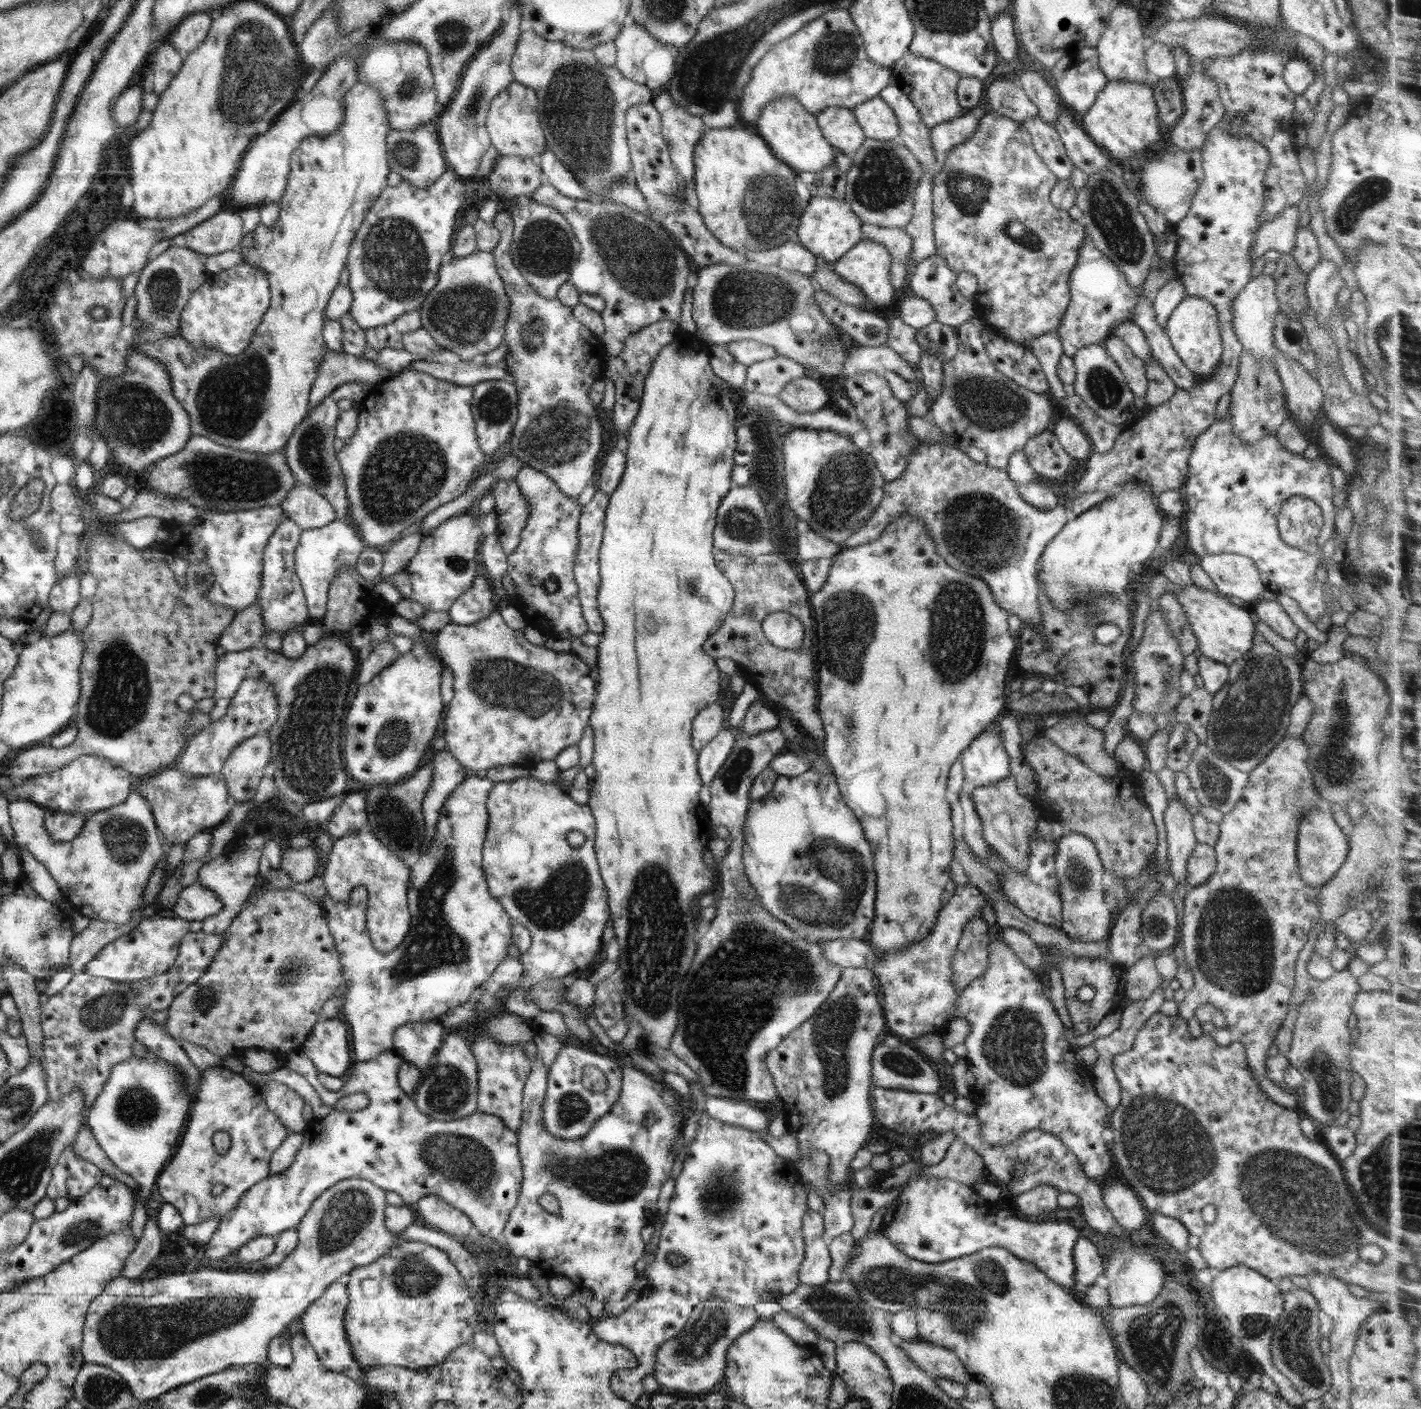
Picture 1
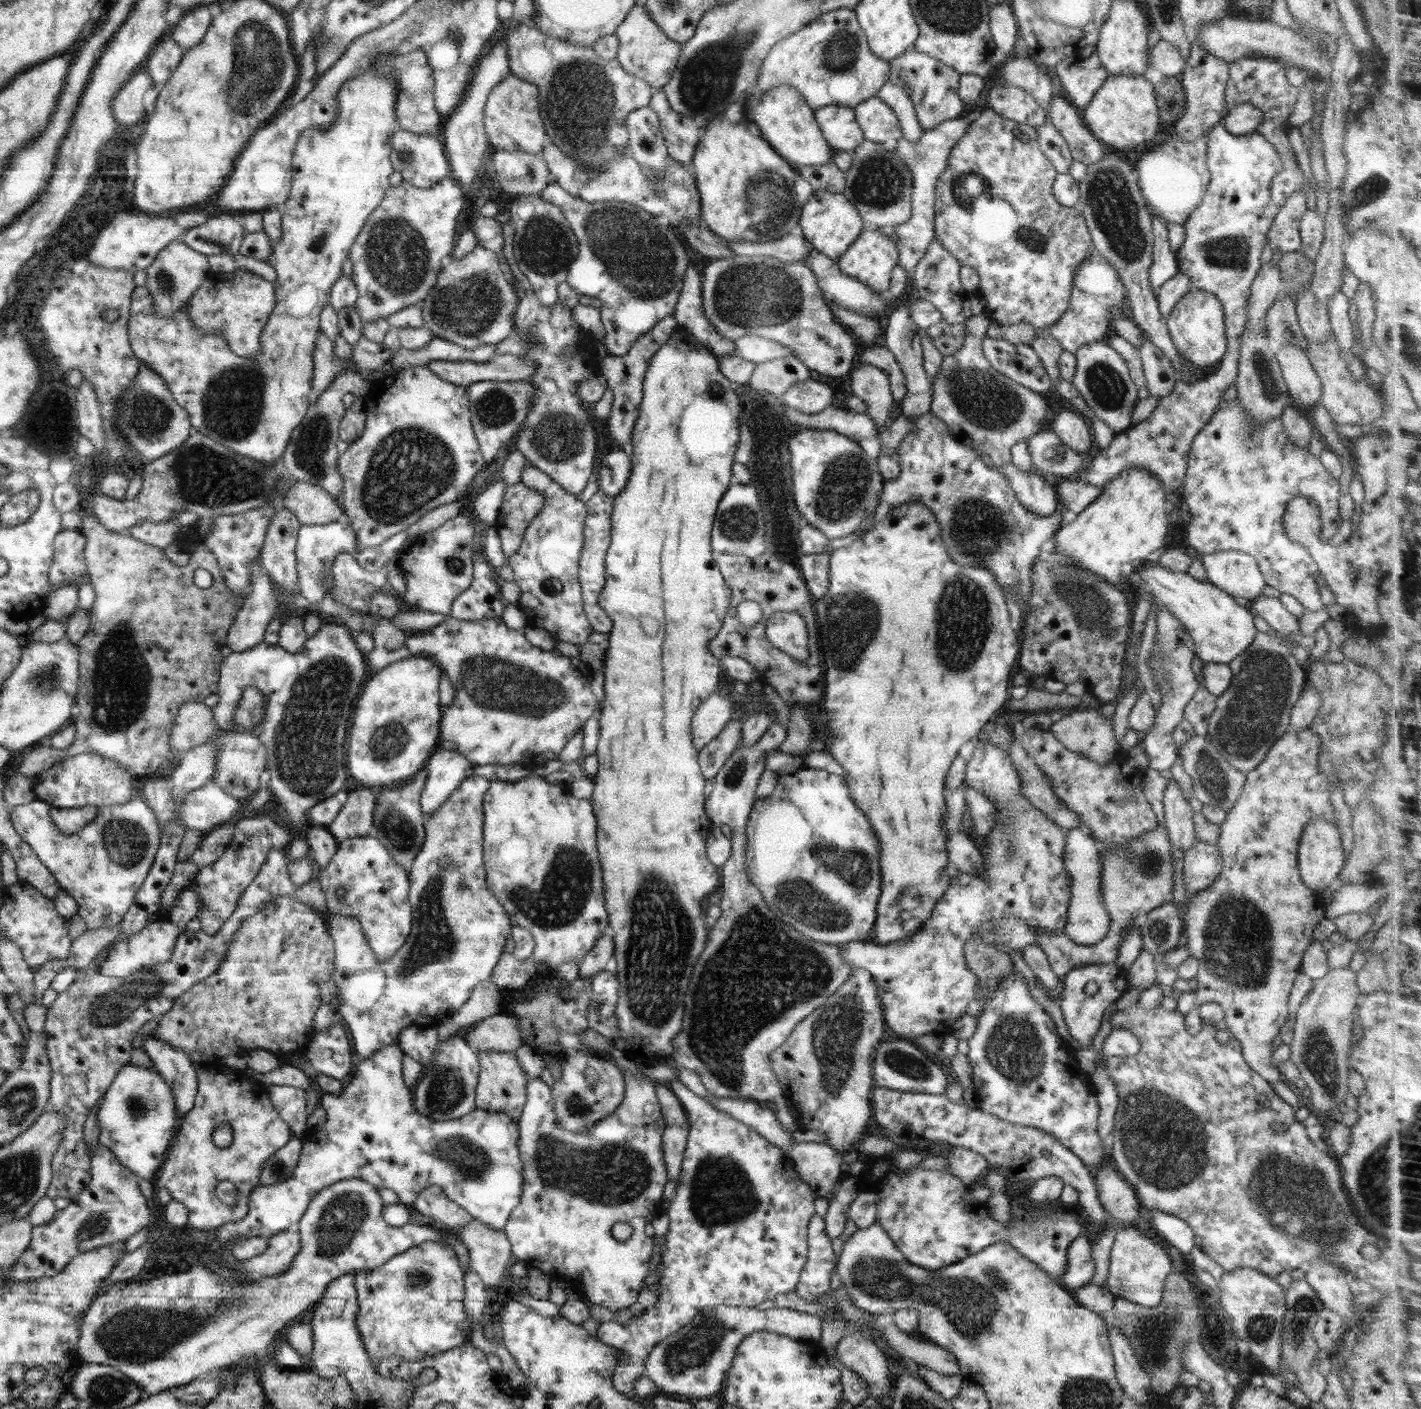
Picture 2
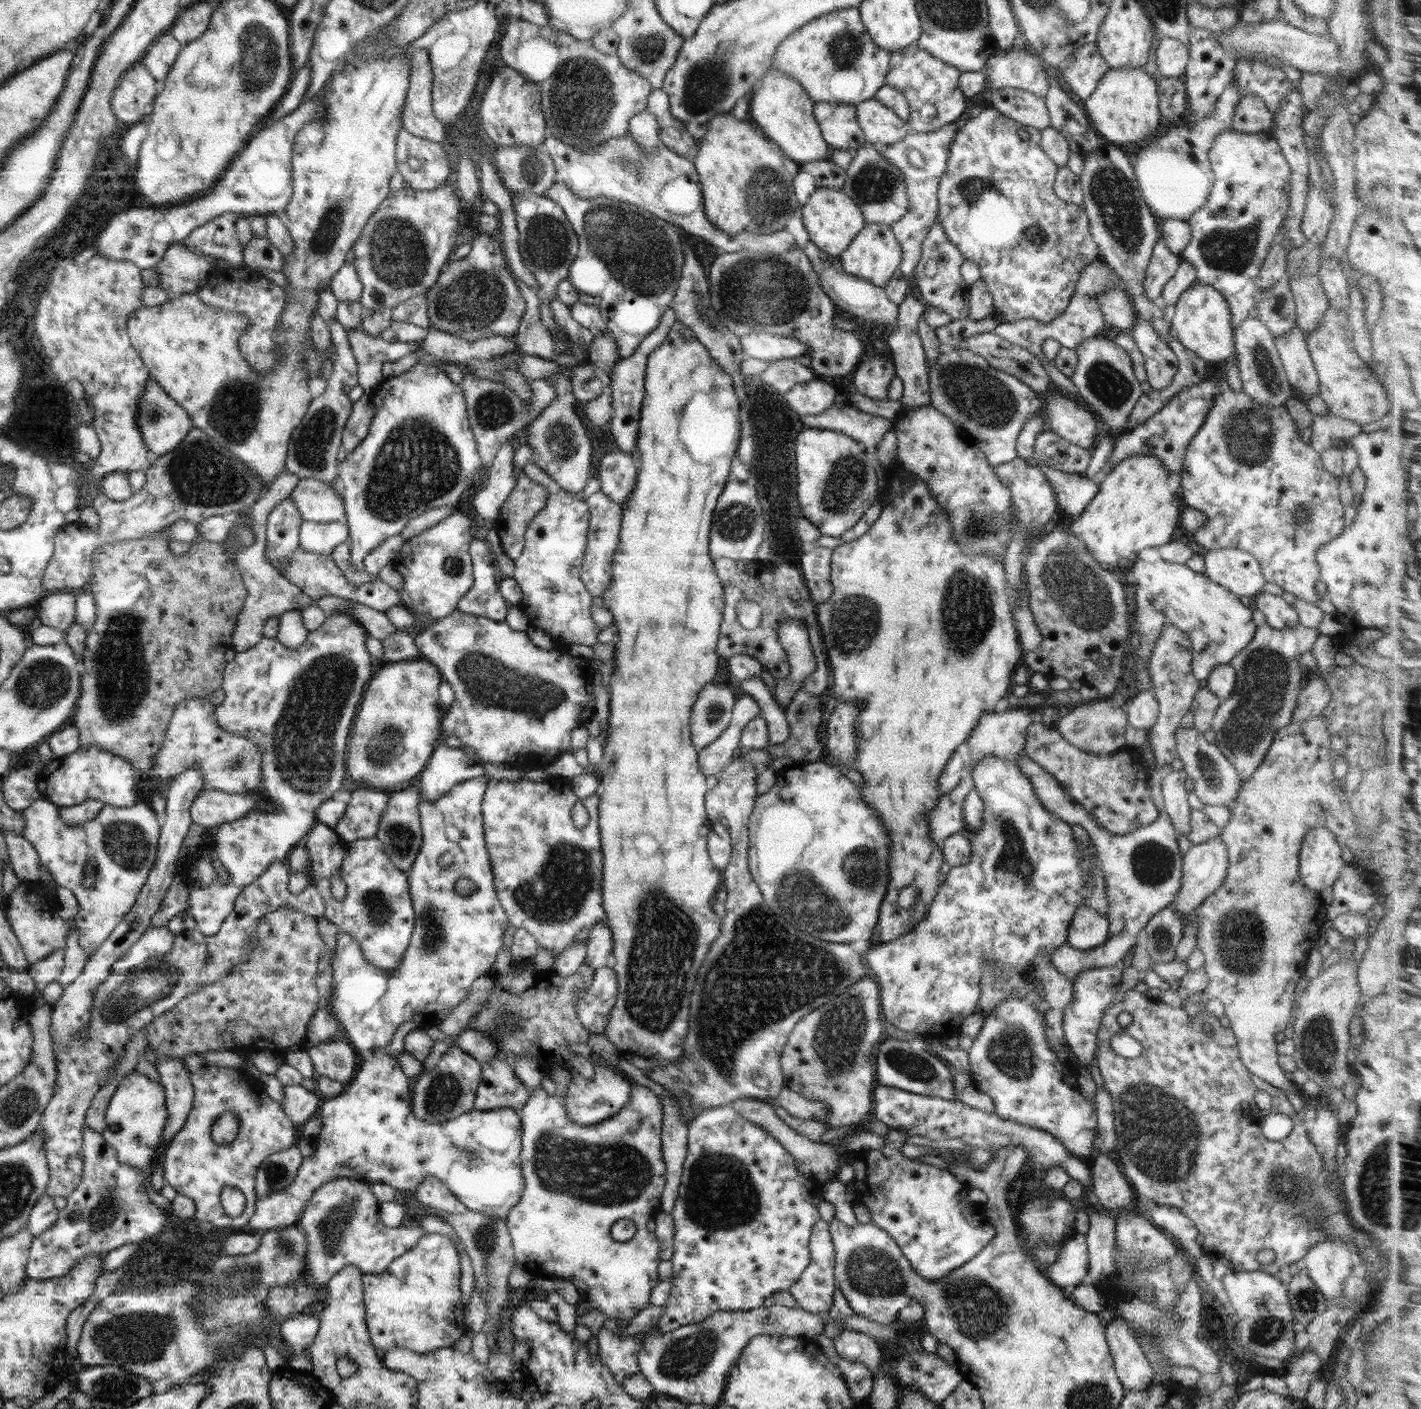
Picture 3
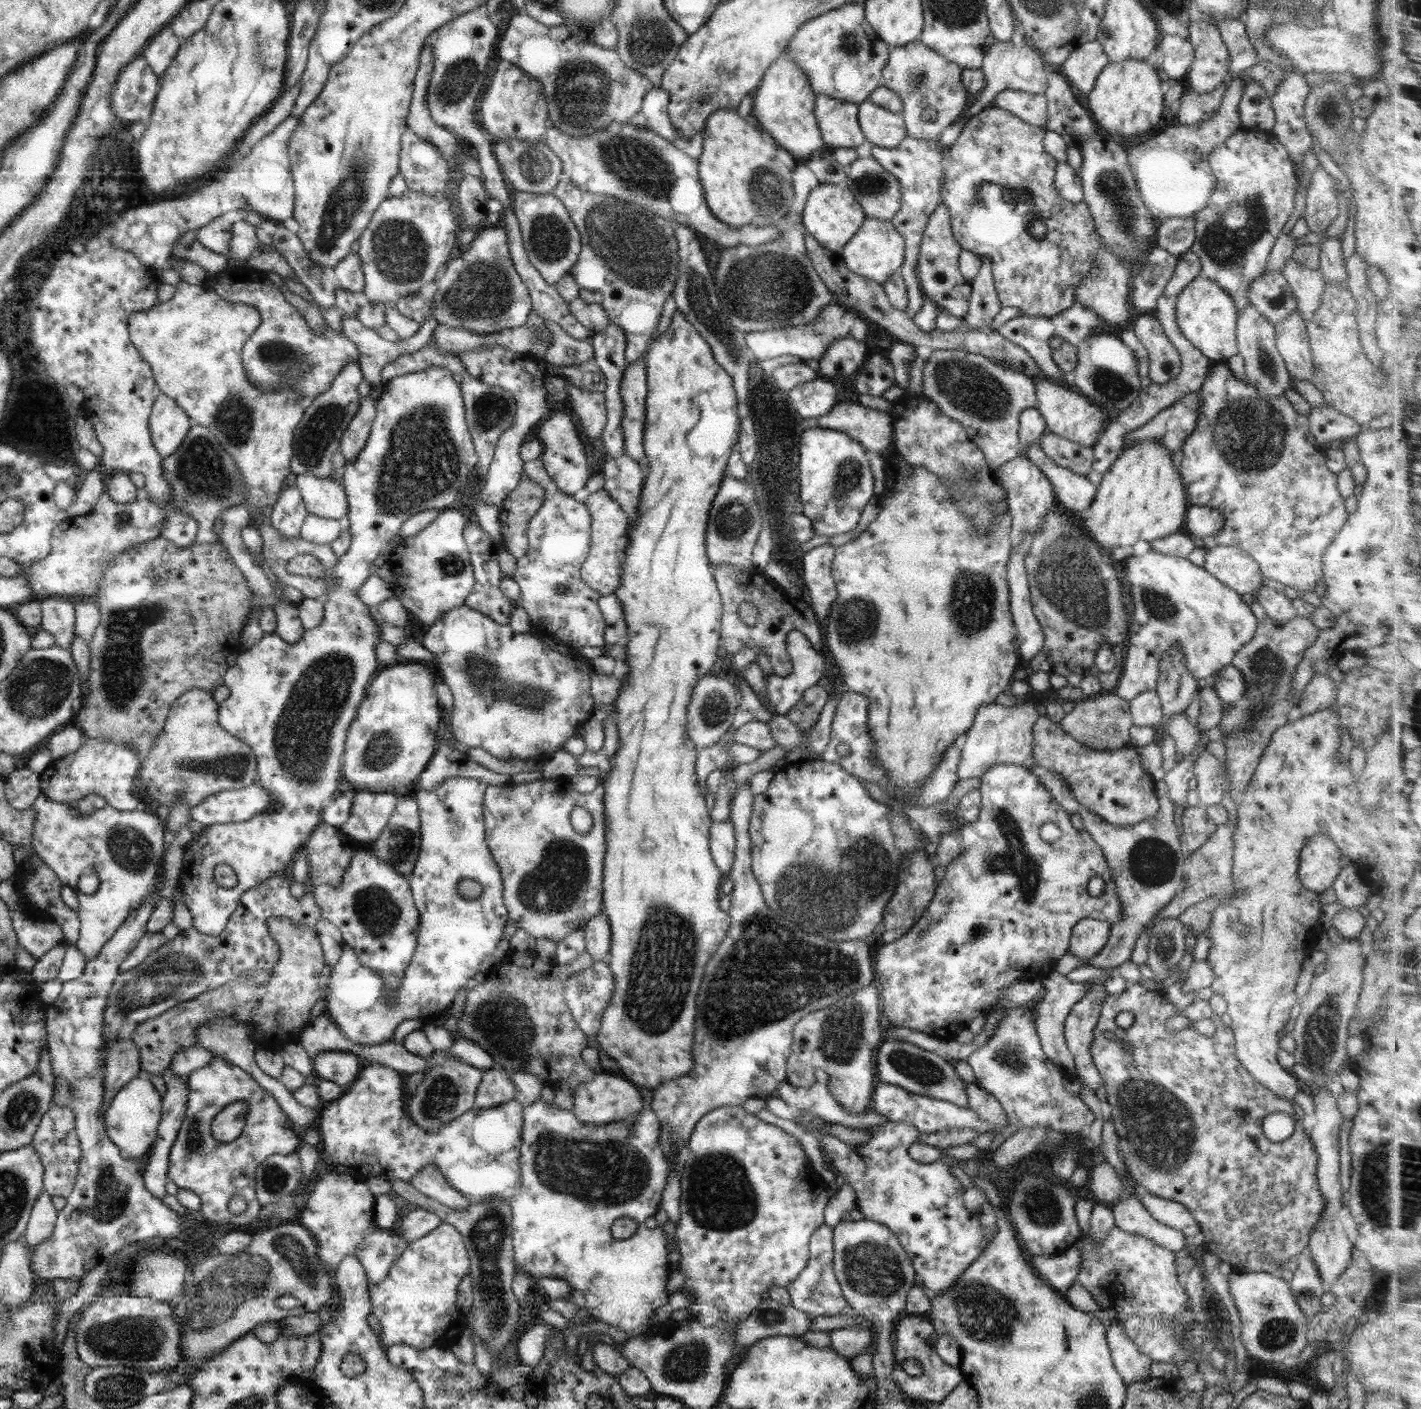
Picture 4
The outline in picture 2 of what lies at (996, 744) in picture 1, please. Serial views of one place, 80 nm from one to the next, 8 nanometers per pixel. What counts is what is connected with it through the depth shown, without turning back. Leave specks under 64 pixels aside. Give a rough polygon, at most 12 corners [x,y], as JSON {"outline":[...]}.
{"outline":[[980,740],[964,783],[997,808],[914,936],[837,944],[899,1039],[950,1035],[974,1000],[968,939],[1024,956],[1064,933],[1058,824]]}

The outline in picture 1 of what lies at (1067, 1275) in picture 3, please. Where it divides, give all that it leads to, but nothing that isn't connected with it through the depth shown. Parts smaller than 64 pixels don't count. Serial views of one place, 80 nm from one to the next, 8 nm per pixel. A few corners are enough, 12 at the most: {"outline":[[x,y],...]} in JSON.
{"outline":[[1090,1240],[1073,1248],[1073,1292],[1086,1293],[1105,1272],[1103,1258]]}

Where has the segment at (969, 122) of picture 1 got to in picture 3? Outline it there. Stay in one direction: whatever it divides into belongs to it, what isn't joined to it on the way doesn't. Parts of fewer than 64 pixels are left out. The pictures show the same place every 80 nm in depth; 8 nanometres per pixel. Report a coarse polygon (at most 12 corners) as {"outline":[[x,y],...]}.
{"outline":[[959,127],[910,132],[880,152],[900,169],[908,212],[891,225],[908,283],[938,216]]}

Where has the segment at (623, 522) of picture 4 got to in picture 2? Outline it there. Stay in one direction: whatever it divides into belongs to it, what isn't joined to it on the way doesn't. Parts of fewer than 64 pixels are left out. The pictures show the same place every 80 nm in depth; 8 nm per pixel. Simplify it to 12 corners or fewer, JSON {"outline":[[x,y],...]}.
{"outline":[[596,491],[587,504],[579,558],[583,609],[593,632],[612,619],[599,605],[605,585],[614,499]]}

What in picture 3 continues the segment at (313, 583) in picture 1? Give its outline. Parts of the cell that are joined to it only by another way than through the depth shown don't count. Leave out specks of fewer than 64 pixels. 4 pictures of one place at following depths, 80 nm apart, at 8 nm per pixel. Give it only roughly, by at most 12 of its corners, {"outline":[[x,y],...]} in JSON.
{"outline":[[306,520],[299,546],[331,554],[350,540],[347,523]]}

